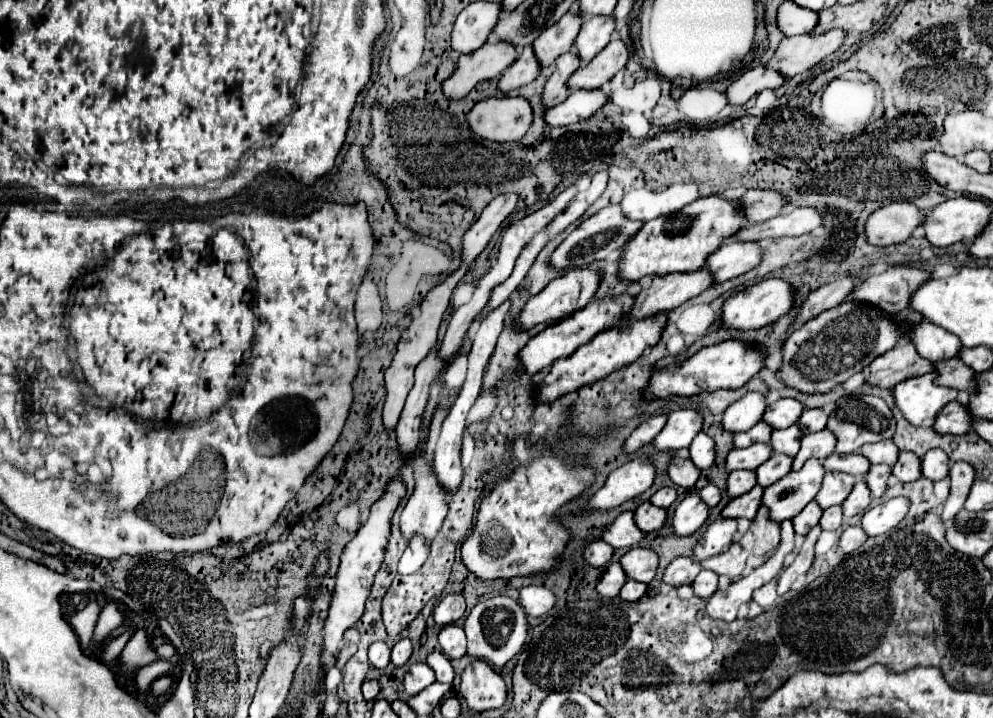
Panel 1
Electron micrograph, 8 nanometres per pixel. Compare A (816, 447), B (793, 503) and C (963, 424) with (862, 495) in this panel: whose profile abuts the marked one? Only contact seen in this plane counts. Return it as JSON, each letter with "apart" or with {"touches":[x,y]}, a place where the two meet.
{"A":"apart","B":"apart","C":"apart"}

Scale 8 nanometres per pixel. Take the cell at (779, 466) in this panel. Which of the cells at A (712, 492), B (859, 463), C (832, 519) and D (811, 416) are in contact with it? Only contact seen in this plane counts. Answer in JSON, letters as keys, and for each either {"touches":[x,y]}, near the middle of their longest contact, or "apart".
{"A":"apart","B":"apart","C":"apart","D":"apart"}

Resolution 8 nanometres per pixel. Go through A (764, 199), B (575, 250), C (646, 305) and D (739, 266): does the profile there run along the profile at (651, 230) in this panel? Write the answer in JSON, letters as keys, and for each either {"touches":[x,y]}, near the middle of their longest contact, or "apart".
{"A":{"touches":[743,211]},"B":{"touches":[632,235]},"C":{"touches":[679,271]},"D":{"touches":[716,250]}}

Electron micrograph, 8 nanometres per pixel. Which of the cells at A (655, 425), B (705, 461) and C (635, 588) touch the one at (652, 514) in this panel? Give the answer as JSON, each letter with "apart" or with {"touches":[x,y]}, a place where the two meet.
{"A":"apart","B":"apart","C":"apart"}

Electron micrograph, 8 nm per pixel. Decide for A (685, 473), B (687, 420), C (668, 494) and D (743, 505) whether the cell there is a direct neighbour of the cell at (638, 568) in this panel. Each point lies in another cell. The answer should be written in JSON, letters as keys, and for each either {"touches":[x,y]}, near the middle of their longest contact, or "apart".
{"A":"apart","B":"apart","C":"apart","D":"apart"}

